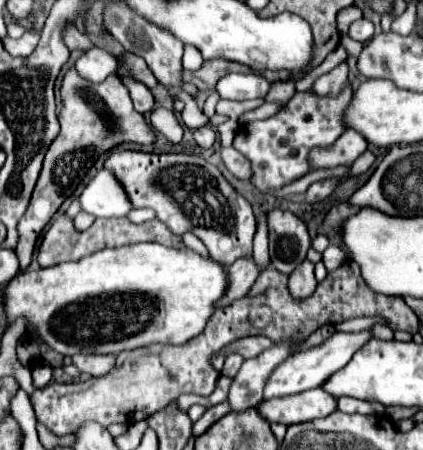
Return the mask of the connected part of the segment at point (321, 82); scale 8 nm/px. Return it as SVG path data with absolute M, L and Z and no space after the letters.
M343 61L333 71L321 75L315 81L313 91L317 95L337 95L343 89L343 83L347 81L347 73L349 73L349 67L347 67L347 61Z

